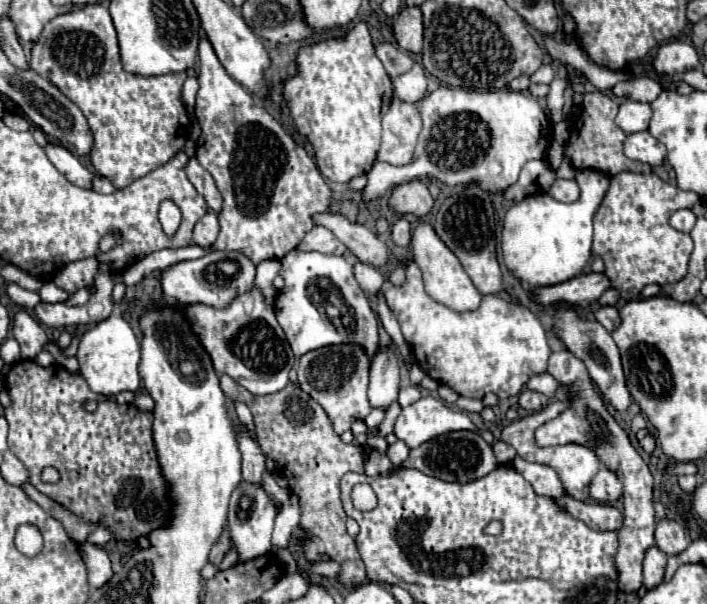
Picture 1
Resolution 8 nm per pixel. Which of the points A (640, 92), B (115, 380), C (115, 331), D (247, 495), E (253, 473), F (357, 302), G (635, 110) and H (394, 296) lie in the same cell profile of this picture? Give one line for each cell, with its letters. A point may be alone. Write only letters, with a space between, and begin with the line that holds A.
A
B C
D
E
F
G
H

